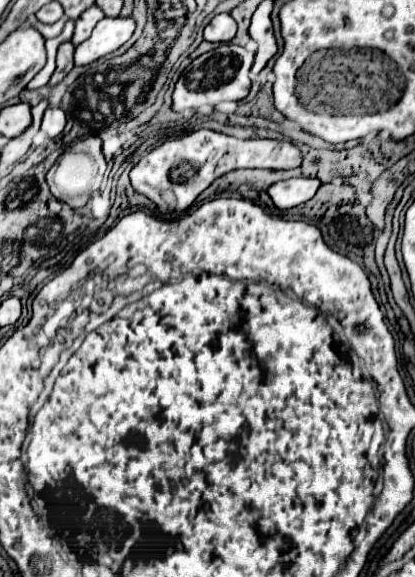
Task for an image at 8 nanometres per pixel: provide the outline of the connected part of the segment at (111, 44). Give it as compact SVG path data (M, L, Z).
M105 17L93 29L93 35L75 47L75 65L89 65L103 55L117 51L135 31L133 17Z

